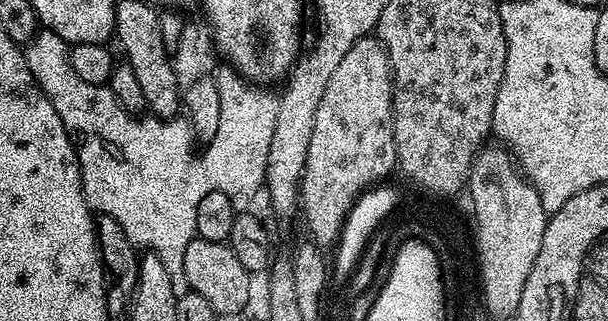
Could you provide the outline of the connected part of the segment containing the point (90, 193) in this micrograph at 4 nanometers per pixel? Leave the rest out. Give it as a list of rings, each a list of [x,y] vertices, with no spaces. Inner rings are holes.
[[[47,29],[37,30],[35,37],[23,48],[26,65],[34,81],[42,93],[46,93],[50,105],[54,105],[54,113],[62,117],[62,125],[76,148],[84,199],[93,212],[114,217],[114,221],[122,225],[122,233],[130,237],[136,248],[157,255],[166,265],[166,273],[174,283],[176,296],[185,295],[189,289],[182,265],[186,258],[186,245],[197,238],[198,205],[202,202],[202,197],[215,191],[226,193],[238,201],[241,208],[248,209],[255,201],[256,194],[265,190],[266,157],[270,153],[270,140],[274,137],[277,96],[272,96],[268,92],[271,90],[263,86],[249,83],[231,65],[221,66],[218,78],[222,117],[218,117],[218,133],[207,140],[205,147],[208,148],[201,155],[195,155],[192,152],[194,132],[187,118],[157,119],[151,113],[137,117],[116,100],[107,85],[99,87],[82,81],[82,77],[74,73],[74,65],[70,65],[69,50],[70,44],[65,39]]]

